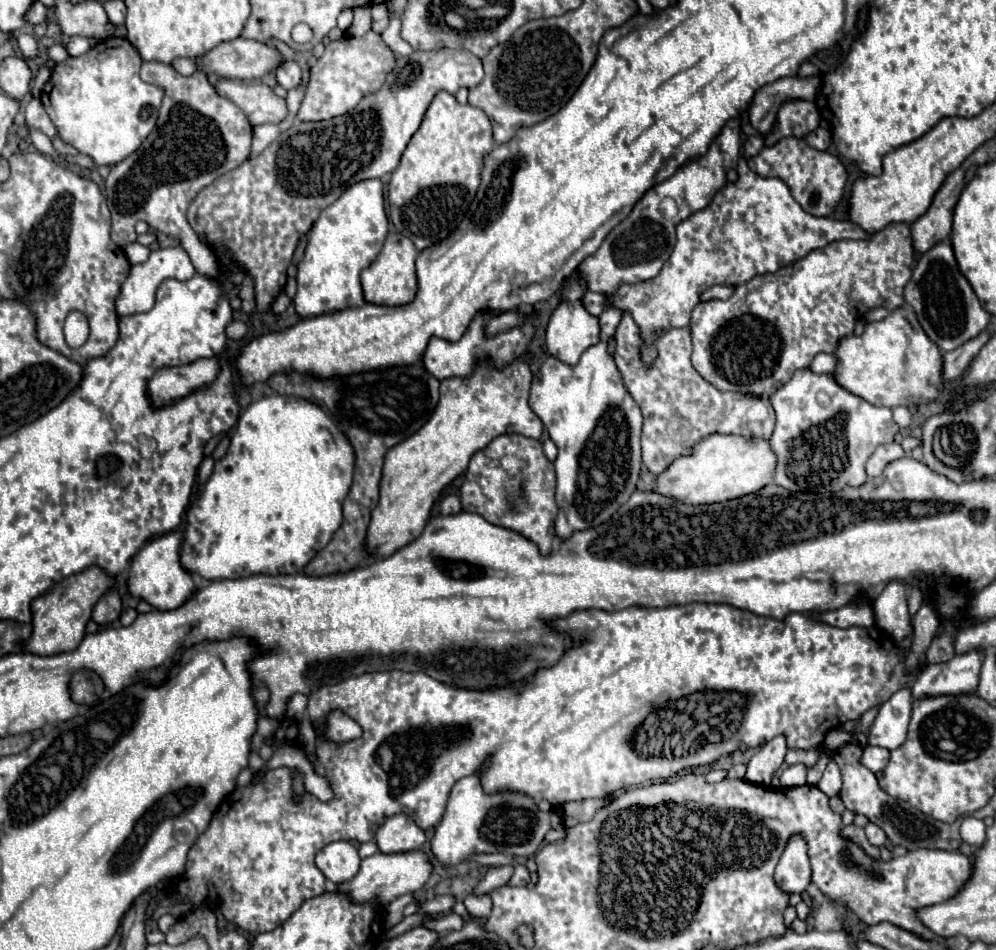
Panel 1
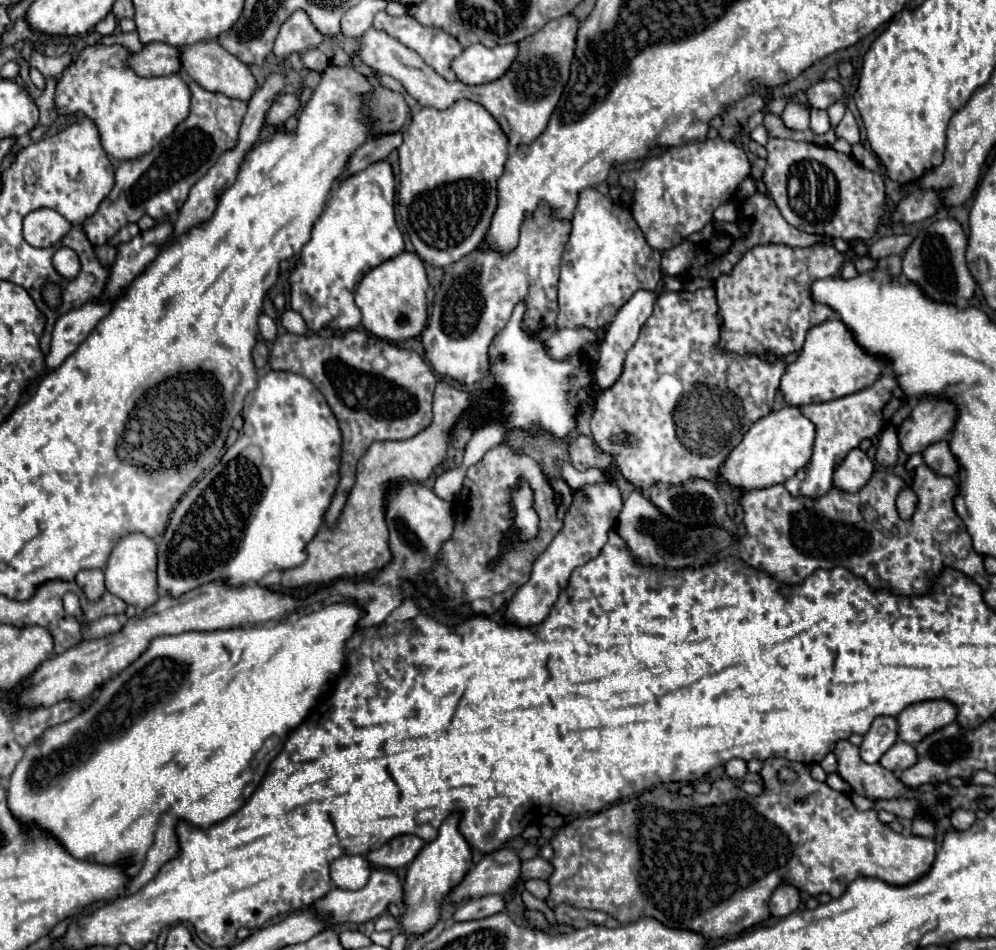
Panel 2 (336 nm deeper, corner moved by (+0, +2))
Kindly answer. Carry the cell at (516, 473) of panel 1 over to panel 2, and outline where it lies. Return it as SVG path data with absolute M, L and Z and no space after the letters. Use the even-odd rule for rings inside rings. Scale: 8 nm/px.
M506 430L504 442L488 450L480 462L466 470L462 492L454 502L454 534L448 542L444 542L438 554L440 562L434 568L436 584L446 594L448 612L494 614L516 594L522 584L528 582L534 560L560 532L562 518L558 508L562 506L562 498L568 496L572 488L560 478L548 478L532 456L514 452L514 448L508 444L510 432L512 430ZM518 478L526 478L530 484L534 492L534 510L540 518L538 534L532 540L522 540L514 530L516 512L512 510L512 494L518 486Z

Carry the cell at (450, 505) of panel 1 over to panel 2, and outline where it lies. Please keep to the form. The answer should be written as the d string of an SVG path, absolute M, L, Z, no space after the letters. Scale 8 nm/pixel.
M460 466L460 468L454 468L454 470L444 472L444 474L436 480L434 492L436 492L442 500L454 500L454 496L456 496L456 494L460 492L460 488L462 488L464 474L466 474L466 466Z

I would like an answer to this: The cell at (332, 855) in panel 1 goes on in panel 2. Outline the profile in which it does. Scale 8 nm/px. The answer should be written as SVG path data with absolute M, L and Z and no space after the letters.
M340 856L330 864L330 878L342 890L358 890L368 882L370 862L364 856Z

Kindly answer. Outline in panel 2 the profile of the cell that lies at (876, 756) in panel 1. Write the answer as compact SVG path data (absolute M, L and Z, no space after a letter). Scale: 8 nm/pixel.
M896 742L882 758L880 758L880 766L884 766L886 770L892 770L894 774L904 772L906 768L910 768L916 762L916 750L912 744L906 742Z

